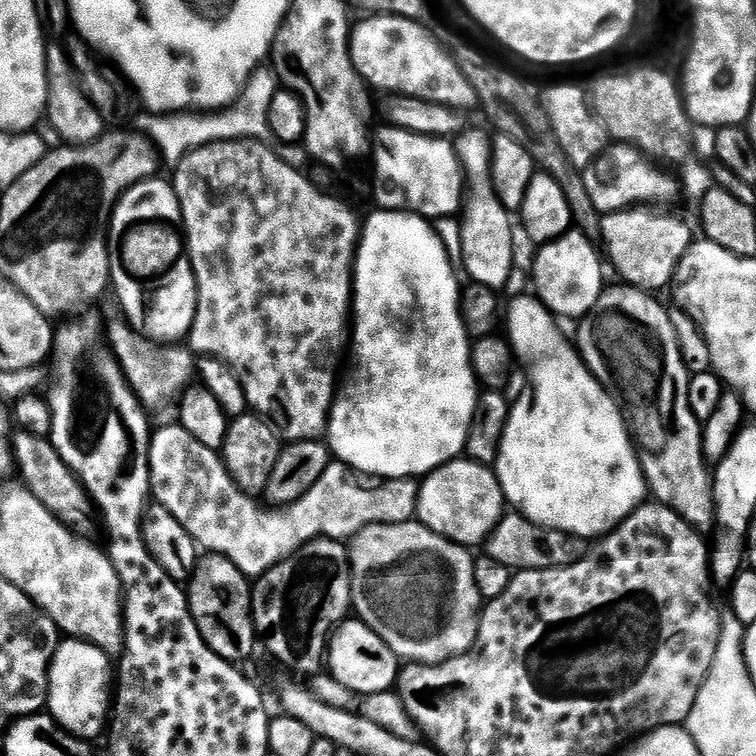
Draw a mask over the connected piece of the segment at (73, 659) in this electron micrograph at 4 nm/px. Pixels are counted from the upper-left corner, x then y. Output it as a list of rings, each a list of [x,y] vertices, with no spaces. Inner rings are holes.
[[[65,639],[57,648],[48,671],[47,711],[69,736],[95,741],[95,736],[105,735],[110,720],[110,705],[114,700],[110,685],[113,680],[113,661],[101,648],[87,644],[85,640]]]

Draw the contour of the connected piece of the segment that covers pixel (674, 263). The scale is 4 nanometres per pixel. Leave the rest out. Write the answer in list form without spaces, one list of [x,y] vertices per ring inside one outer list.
[[[640,206],[637,207],[635,210],[625,210],[623,212],[609,212],[607,213],[607,215],[605,215],[603,217],[604,220],[601,222],[600,224],[600,236],[602,239],[604,239],[604,248],[603,251],[606,253],[607,256],[607,252],[608,251],[608,256],[607,259],[610,261],[611,264],[611,260],[612,259],[612,264],[614,267],[616,267],[616,272],[618,275],[621,276],[623,281],[623,283],[625,285],[634,287],[634,288],[643,288],[645,292],[649,293],[649,294],[656,294],[659,293],[659,288],[664,288],[669,285],[671,285],[673,283],[675,274],[676,274],[676,267],[678,267],[678,265],[680,265],[680,260],[685,256],[685,254],[688,252],[688,249],[692,247],[693,243],[694,243],[694,235],[692,236],[692,232],[690,229],[687,228],[686,225],[683,224],[682,221],[680,220],[674,220],[672,217],[670,216],[659,216],[658,213],[659,211],[656,210],[649,210],[647,207],[644,206]]]

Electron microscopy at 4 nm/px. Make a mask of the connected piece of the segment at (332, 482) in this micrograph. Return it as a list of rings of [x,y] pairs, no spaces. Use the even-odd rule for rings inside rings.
[[[173,426],[173,428],[160,428],[151,433],[152,444],[148,448],[148,465],[150,466],[150,478],[152,479],[151,495],[154,497],[155,503],[164,507],[172,517],[183,526],[192,539],[196,541],[201,549],[207,550],[209,553],[217,556],[225,556],[230,562],[234,562],[234,566],[238,566],[238,570],[243,576],[249,578],[257,578],[269,571],[276,564],[289,559],[304,544],[310,543],[319,537],[328,537],[331,540],[347,541],[349,538],[362,531],[363,528],[369,528],[371,524],[407,524],[416,516],[416,503],[420,497],[420,484],[415,479],[409,478],[390,478],[385,480],[382,476],[367,476],[365,472],[357,472],[355,468],[349,468],[348,465],[339,462],[329,463],[328,468],[322,474],[322,478],[318,478],[318,482],[314,482],[314,486],[310,486],[310,490],[301,500],[296,500],[293,504],[287,505],[283,510],[268,510],[272,512],[263,512],[246,493],[242,492],[238,485],[227,476],[226,465],[218,455],[217,449],[202,446],[202,442],[198,442],[198,438],[194,438],[187,432],[185,428]]]

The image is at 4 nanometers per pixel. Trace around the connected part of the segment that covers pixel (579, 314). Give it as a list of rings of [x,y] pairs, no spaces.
[[[569,230],[537,252],[540,253],[532,264],[532,284],[536,287],[534,289],[536,299],[541,300],[548,311],[557,318],[565,316],[566,319],[576,322],[587,316],[606,287],[605,261],[598,248],[596,253],[595,246],[582,233]]]

